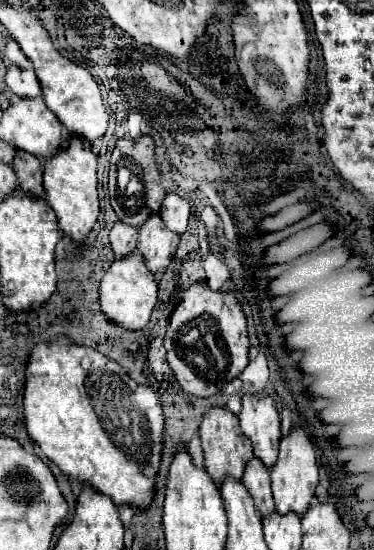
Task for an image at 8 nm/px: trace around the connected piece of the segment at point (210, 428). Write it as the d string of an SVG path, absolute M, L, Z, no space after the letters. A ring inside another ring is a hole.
M211 406L203 414L199 434L201 434L201 448L205 454L205 468L211 474L211 478L217 484L221 484L225 476L241 478L245 464L249 462L249 458L253 458L253 446L251 446L251 440L245 434L241 434L241 426L239 426L237 416L227 408Z

